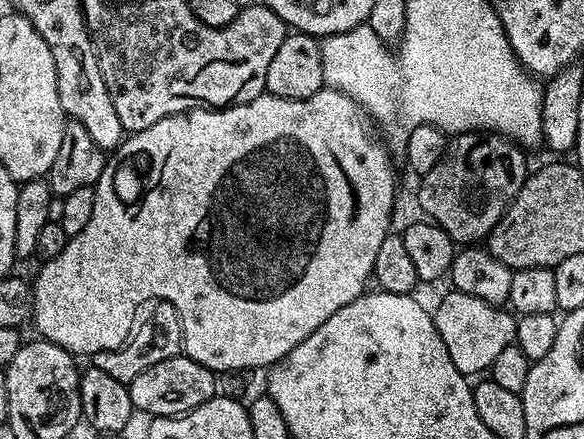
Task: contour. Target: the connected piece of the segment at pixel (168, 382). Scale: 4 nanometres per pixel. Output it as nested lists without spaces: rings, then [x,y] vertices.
[[[177,353],[169,357],[162,357],[150,369],[142,369],[138,377],[128,384],[130,401],[137,412],[145,411],[148,417],[171,417],[185,415],[193,411],[198,405],[210,401],[217,394],[217,376],[208,367],[198,365],[190,356]]]

